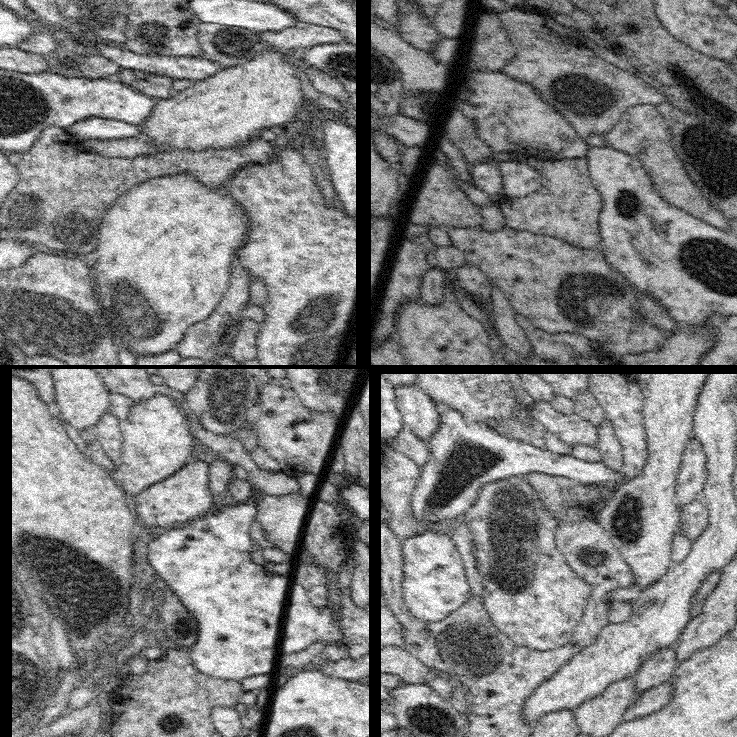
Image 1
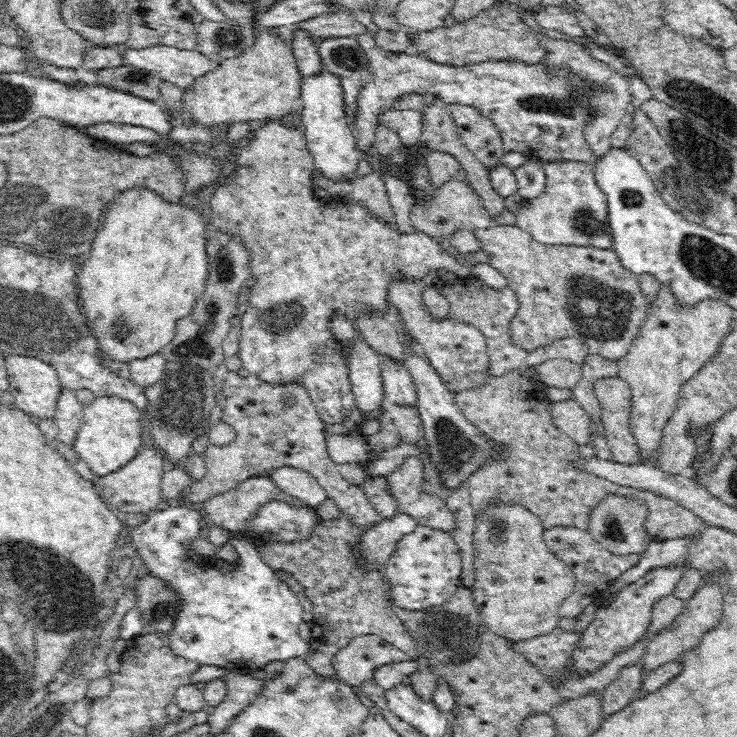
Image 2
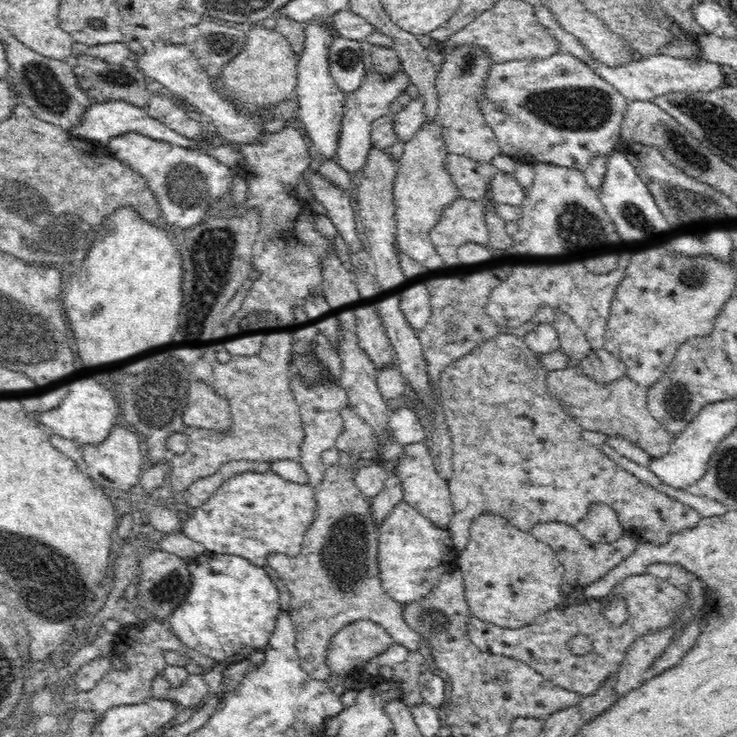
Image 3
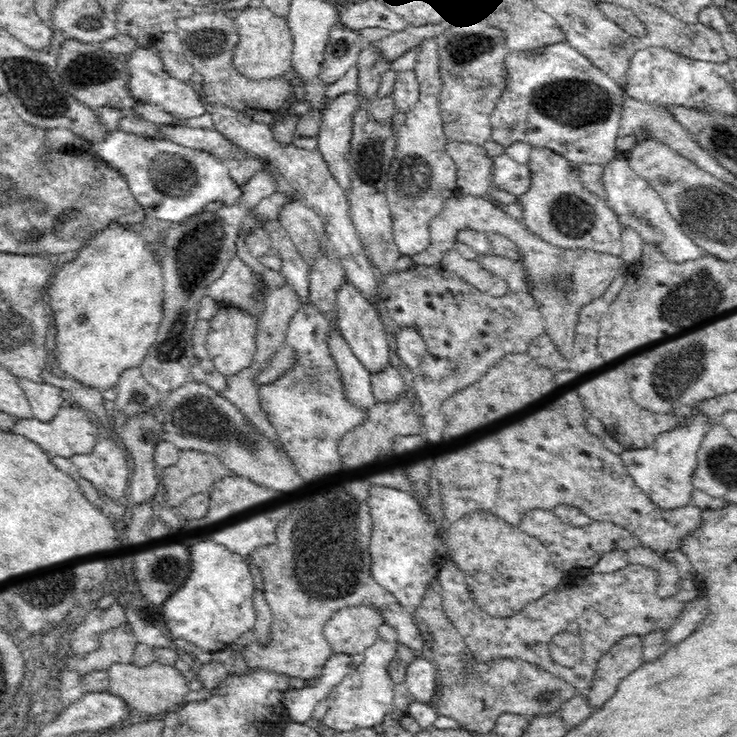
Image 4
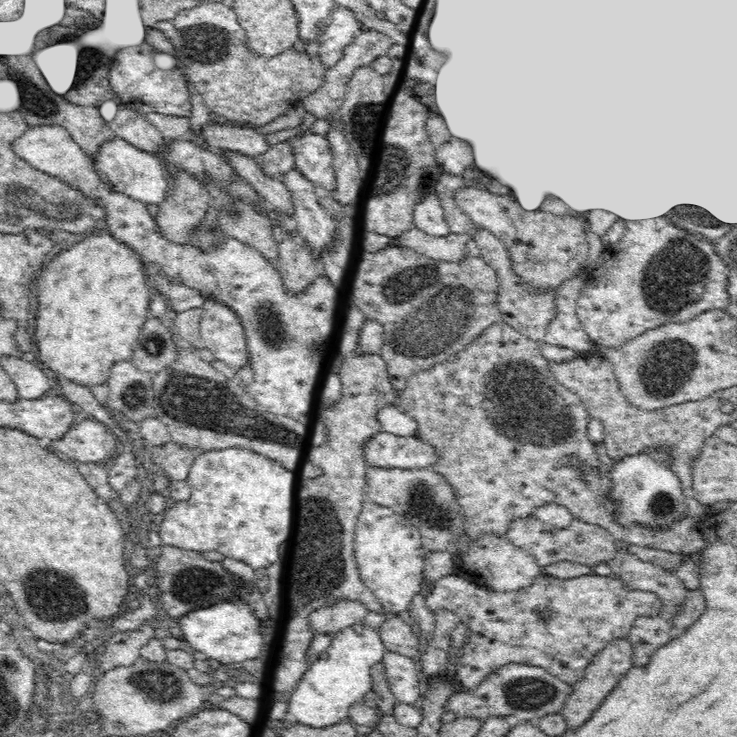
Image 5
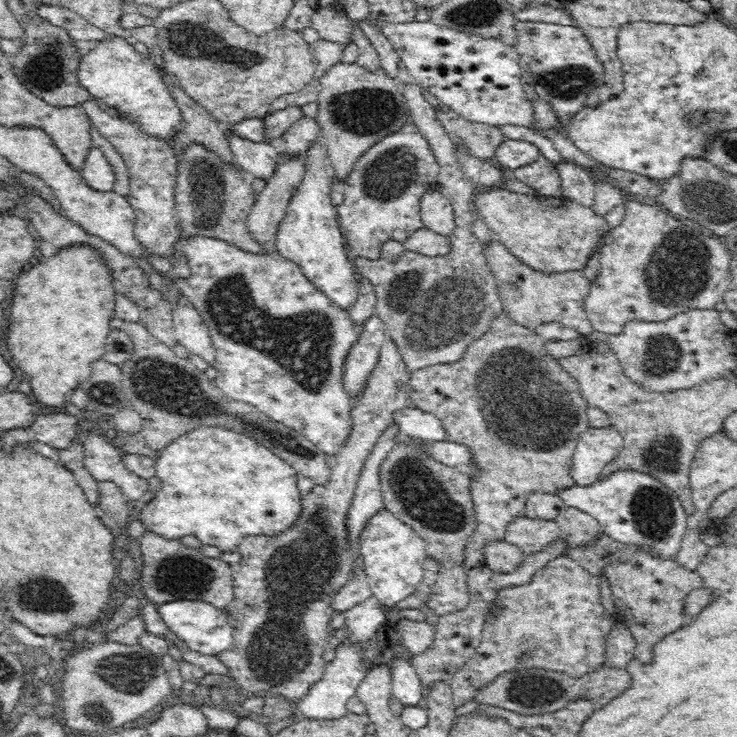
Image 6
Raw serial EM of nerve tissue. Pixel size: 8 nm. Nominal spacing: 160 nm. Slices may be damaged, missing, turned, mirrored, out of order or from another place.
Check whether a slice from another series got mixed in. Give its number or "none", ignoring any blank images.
none

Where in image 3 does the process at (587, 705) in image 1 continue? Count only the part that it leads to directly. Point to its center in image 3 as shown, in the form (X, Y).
(559, 729)

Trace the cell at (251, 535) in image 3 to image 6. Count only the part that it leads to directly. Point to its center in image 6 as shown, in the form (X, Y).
(216, 484)

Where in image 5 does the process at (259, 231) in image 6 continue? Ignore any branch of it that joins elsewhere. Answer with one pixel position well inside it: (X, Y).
(299, 269)

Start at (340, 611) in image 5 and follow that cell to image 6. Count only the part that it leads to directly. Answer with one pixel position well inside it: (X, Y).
(358, 592)

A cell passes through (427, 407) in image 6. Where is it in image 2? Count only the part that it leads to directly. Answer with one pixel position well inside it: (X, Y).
(539, 467)

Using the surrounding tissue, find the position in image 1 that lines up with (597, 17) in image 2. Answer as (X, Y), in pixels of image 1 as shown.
(587, 10)

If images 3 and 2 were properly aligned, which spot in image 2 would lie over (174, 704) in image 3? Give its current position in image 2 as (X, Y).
(175, 711)

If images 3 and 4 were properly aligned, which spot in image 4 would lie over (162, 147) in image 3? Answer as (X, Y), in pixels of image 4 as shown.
(162, 145)

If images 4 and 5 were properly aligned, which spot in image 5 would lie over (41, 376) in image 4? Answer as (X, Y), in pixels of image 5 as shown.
(45, 367)

